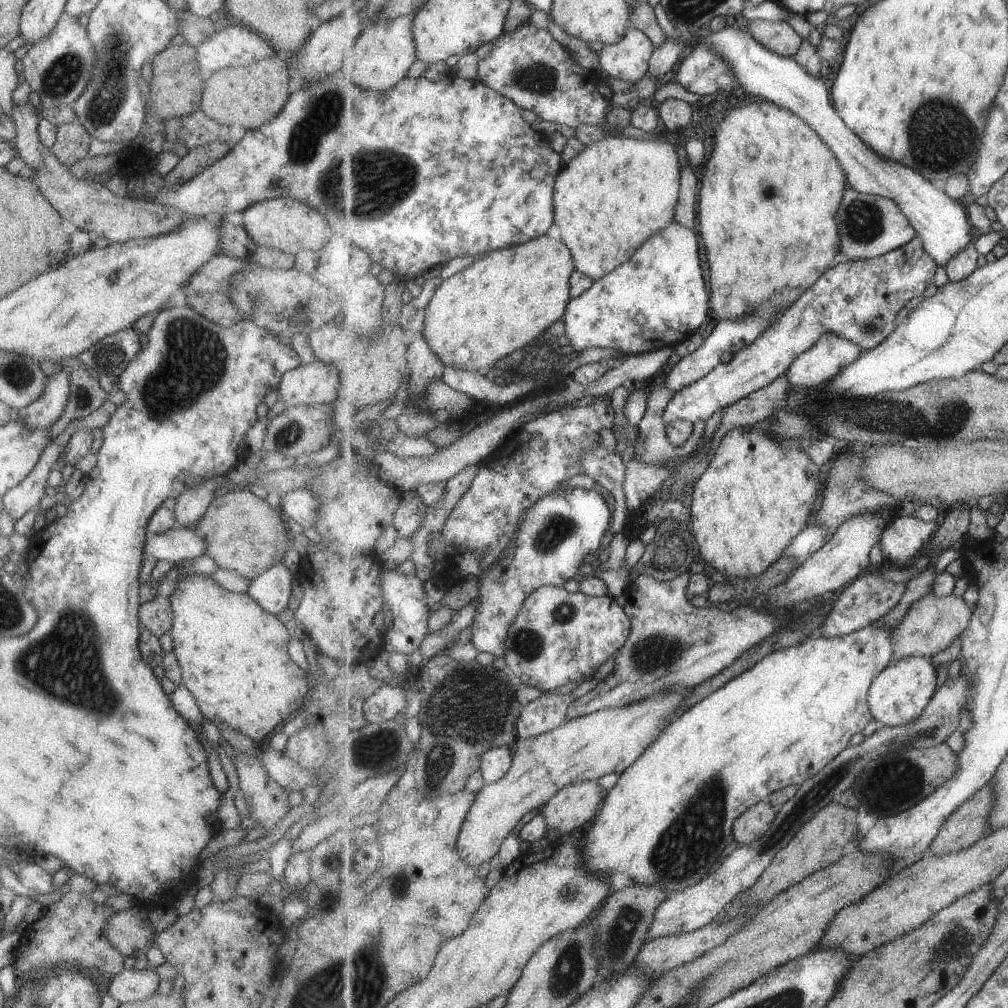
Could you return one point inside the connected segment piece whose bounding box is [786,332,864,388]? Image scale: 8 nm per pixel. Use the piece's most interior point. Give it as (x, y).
(832, 354)

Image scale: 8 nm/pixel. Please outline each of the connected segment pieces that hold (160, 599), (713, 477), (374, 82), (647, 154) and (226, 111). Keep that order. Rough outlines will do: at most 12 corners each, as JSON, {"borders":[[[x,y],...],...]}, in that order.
{"borders":[[[167,597],[139,605],[140,626],[156,637],[170,632]],[[729,431],[692,491],[701,557],[763,574],[809,526],[819,466]],[[415,13],[360,34],[337,76],[385,92],[417,60]],[[622,134],[559,171],[555,222],[601,280],[675,222],[676,146]],[[262,58],[216,70],[200,109],[257,129],[289,98],[288,68]]]}

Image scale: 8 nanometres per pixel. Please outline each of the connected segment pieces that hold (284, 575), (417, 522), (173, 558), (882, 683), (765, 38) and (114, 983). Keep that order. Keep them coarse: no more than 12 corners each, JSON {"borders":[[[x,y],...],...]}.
{"borders":[[[283,561],[249,581],[247,594],[267,612],[287,608],[291,573]],[[416,489],[404,491],[394,525],[412,537],[429,507]],[[175,526],[145,533],[142,551],[156,561],[205,554],[194,529]],[[907,656],[873,680],[884,726],[917,720],[934,698],[932,657]],[[781,20],[751,21],[748,33],[779,56],[804,39]],[[152,965],[110,977],[107,994],[117,1003],[143,1002],[159,978]]]}

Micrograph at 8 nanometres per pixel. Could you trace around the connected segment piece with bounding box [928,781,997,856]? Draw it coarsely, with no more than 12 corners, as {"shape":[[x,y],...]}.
{"shape":[[992,781],[943,824],[929,854],[965,850],[991,833]]}

